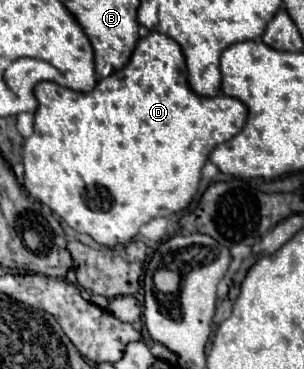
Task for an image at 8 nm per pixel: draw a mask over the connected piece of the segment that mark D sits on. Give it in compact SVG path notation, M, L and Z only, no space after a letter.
M150 32L146 38L142 38L138 42L130 62L122 70L110 74L108 78L102 78L92 92L86 92L86 94L74 92L74 90L64 88L64 86L54 84L54 82L40 82L40 84L36 84L34 92L36 92L36 98L38 98L38 110L36 110L34 134L24 142L24 152L22 152L24 186L26 186L26 190L30 192L32 198L36 198L42 204L50 206L52 212L56 212L70 228L74 228L76 232L82 232L82 234L90 234L98 244L108 246L108 248L114 248L118 244L130 242L138 234L138 228L142 224L146 224L146 222L150 222L152 218L158 218L158 216L168 218L170 214L185 211L198 192L200 172L202 172L210 152L218 144L228 142L230 138L234 138L242 130L242 126L246 122L246 116L248 116L248 108L236 98L230 98L230 96L206 98L206 96L194 94L192 88L188 86L188 70L186 70L186 60L184 60L180 44L174 42L170 36L160 34L160 32Z

